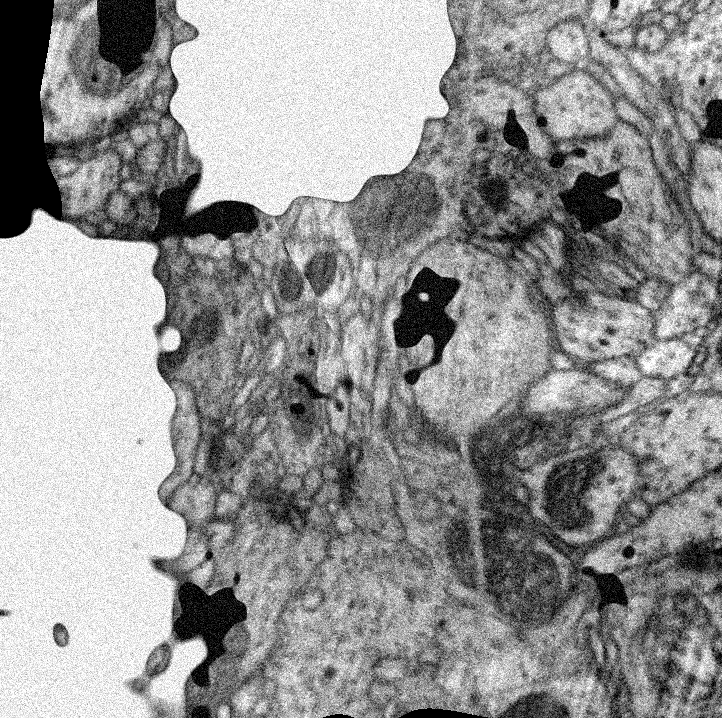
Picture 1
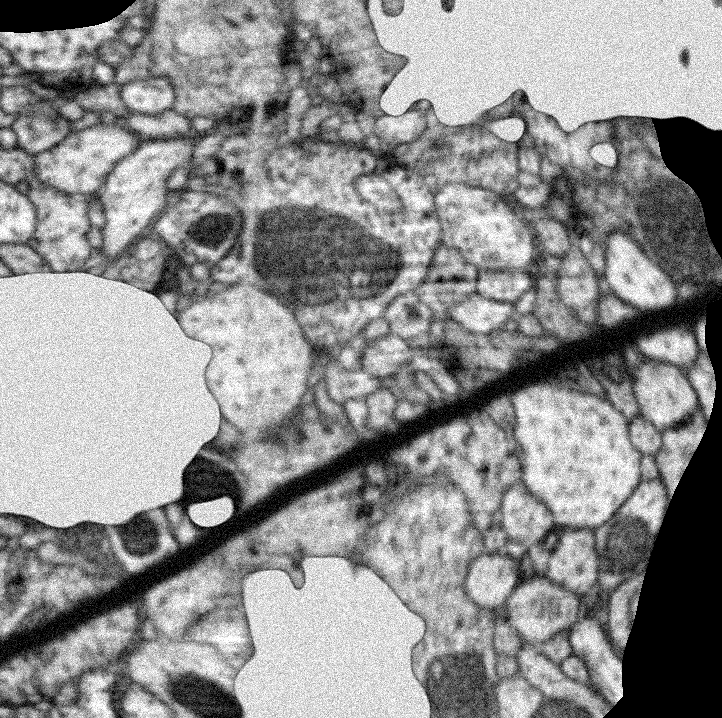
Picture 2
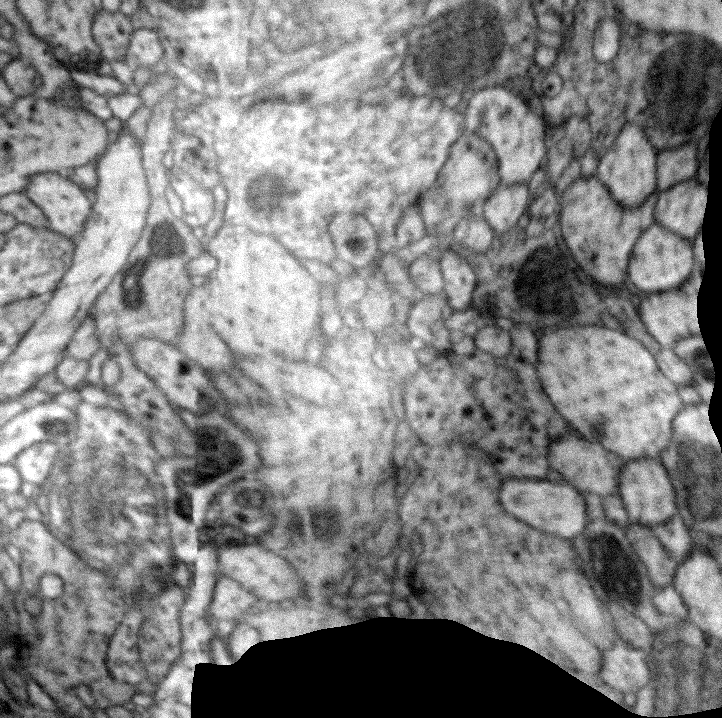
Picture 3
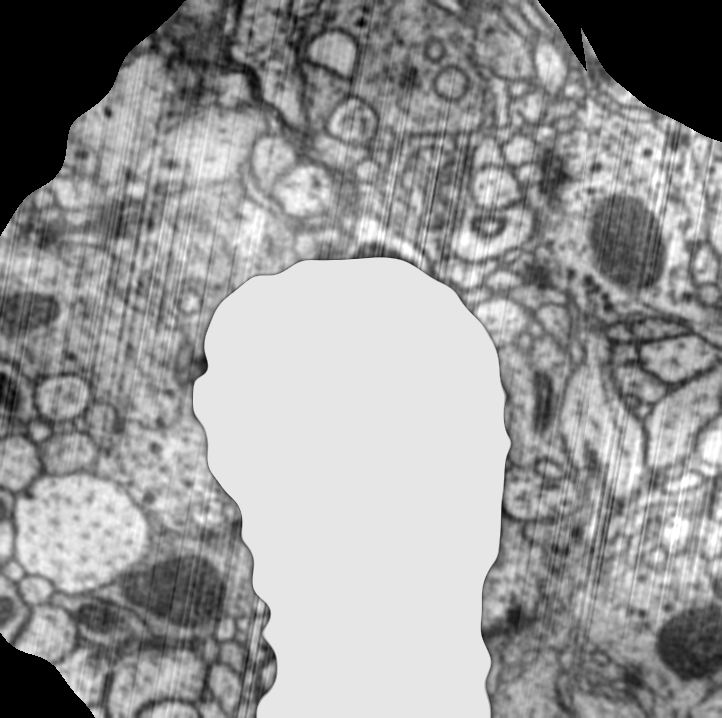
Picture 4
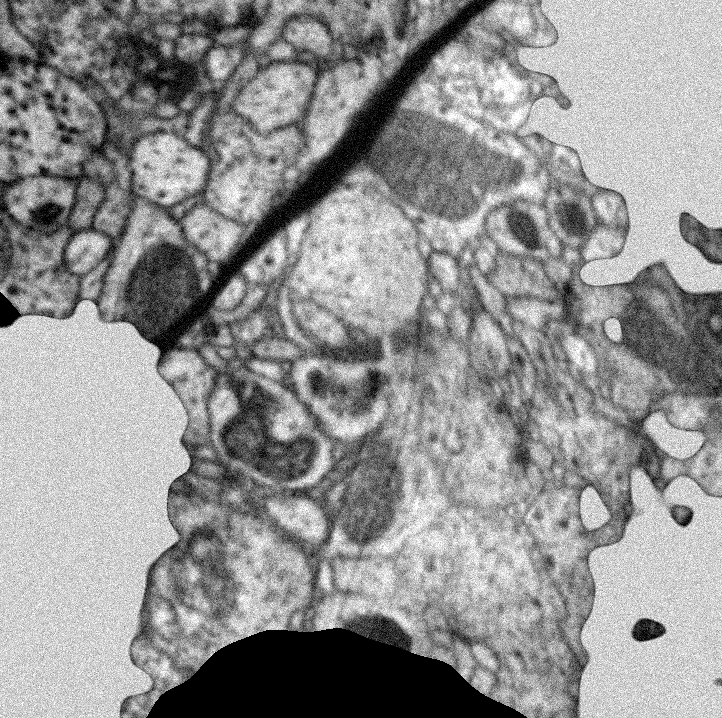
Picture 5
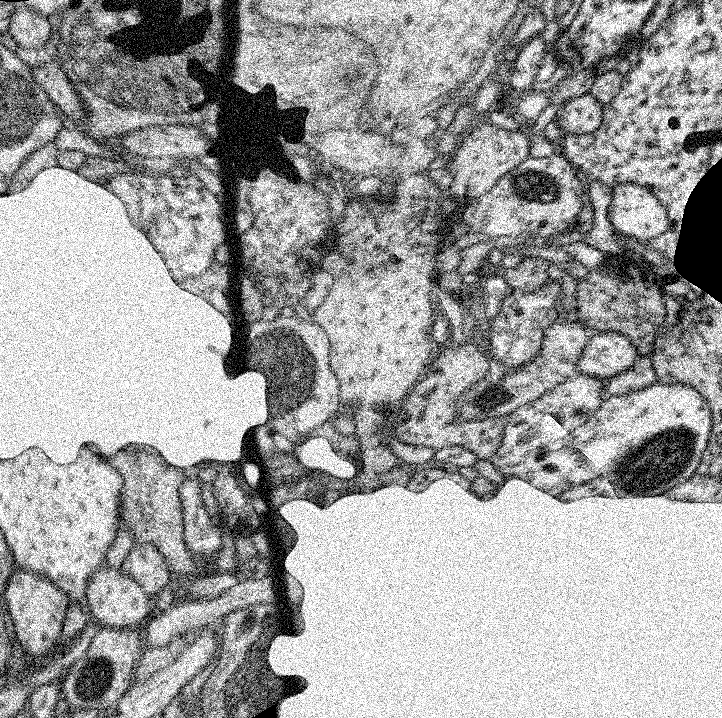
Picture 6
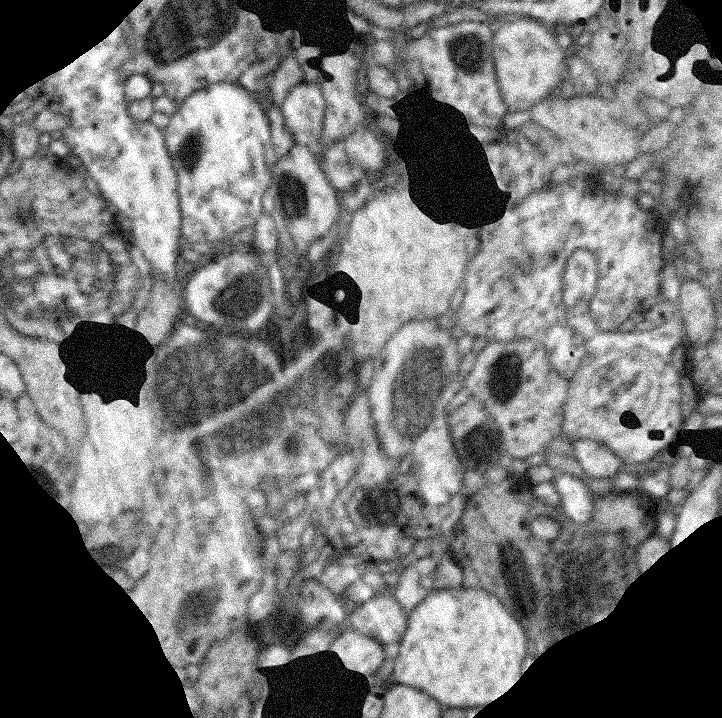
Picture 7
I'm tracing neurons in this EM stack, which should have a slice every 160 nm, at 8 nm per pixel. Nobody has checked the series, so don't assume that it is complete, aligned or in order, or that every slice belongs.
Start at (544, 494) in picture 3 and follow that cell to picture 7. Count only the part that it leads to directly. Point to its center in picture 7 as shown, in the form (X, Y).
(357, 657)

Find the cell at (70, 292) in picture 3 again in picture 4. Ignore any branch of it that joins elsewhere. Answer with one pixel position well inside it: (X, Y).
(613, 437)

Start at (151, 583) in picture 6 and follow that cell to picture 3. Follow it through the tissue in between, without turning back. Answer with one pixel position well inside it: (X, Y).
(589, 466)

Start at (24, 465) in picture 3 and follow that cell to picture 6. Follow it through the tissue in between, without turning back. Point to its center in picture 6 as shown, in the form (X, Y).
(645, 444)

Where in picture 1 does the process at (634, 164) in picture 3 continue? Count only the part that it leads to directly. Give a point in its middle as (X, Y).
(85, 191)

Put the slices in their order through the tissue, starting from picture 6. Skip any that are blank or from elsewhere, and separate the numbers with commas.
6, 7, 1, 5, 2, 4, 3

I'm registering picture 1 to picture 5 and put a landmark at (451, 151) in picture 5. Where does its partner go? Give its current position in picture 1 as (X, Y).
(367, 200)

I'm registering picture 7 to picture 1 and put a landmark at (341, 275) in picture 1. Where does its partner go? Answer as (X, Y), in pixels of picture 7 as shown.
(490, 370)

